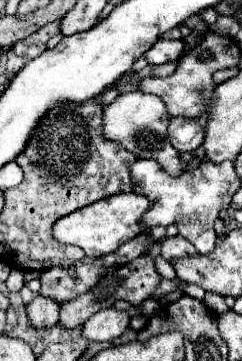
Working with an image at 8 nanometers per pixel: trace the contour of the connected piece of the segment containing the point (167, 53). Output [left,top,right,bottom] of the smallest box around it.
[146,39,184,65]

